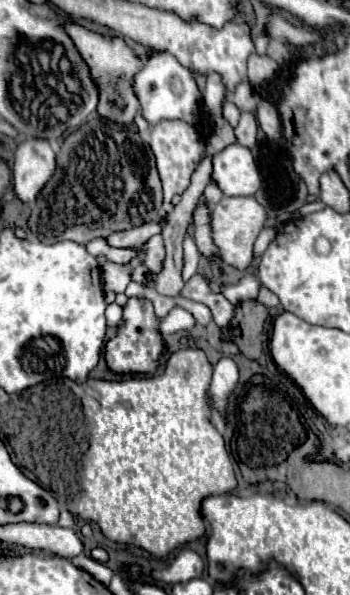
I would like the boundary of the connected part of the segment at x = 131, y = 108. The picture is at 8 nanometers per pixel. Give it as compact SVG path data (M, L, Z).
M66 19L64 25L66 33L74 41L76 49L82 53L82 59L86 61L90 69L90 77L94 77L94 83L98 85L98 113L118 125L130 127L134 125L134 117L138 113L138 97L134 93L134 73L142 69L142 59L138 53L126 45L122 35L104 35L98 31L90 31L84 25L78 25L74 19Z

